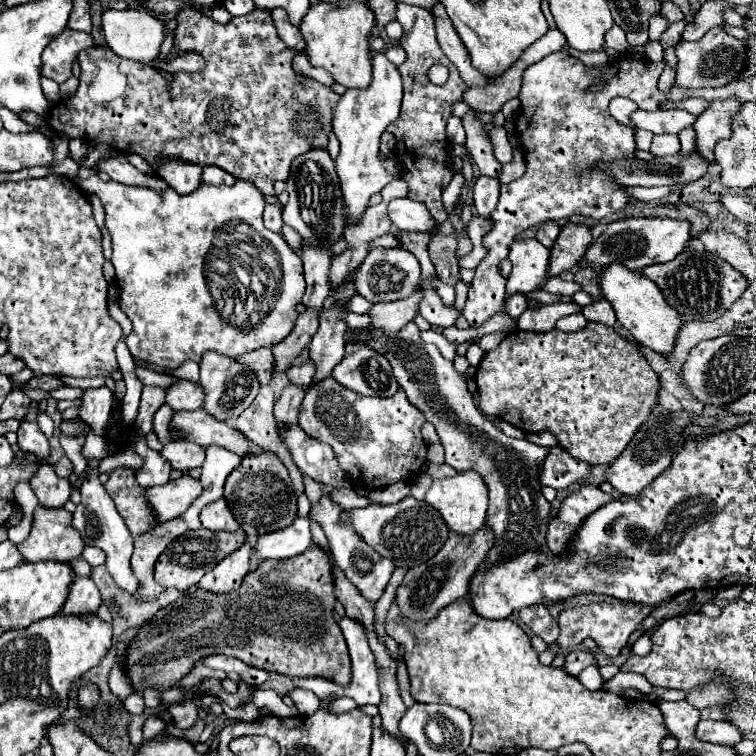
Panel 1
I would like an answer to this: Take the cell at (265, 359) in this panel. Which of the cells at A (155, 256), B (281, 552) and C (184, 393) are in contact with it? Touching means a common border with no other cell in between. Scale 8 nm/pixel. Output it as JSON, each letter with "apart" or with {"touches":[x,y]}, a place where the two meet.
{"A":{"touches":[255,349]},"B":"apart","C":"apart"}

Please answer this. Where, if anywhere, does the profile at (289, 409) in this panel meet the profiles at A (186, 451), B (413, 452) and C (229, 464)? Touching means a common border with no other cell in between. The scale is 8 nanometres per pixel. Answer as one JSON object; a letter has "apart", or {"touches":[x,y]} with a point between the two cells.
{"A":"apart","B":{"touches":[299,405]},"C":"apart"}

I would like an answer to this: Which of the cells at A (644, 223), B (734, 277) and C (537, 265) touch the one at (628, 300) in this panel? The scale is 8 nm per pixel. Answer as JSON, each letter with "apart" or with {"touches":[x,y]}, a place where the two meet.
{"A":{"touches":[619,264]},"B":{"touches":[663,295]},"C":"apart"}

